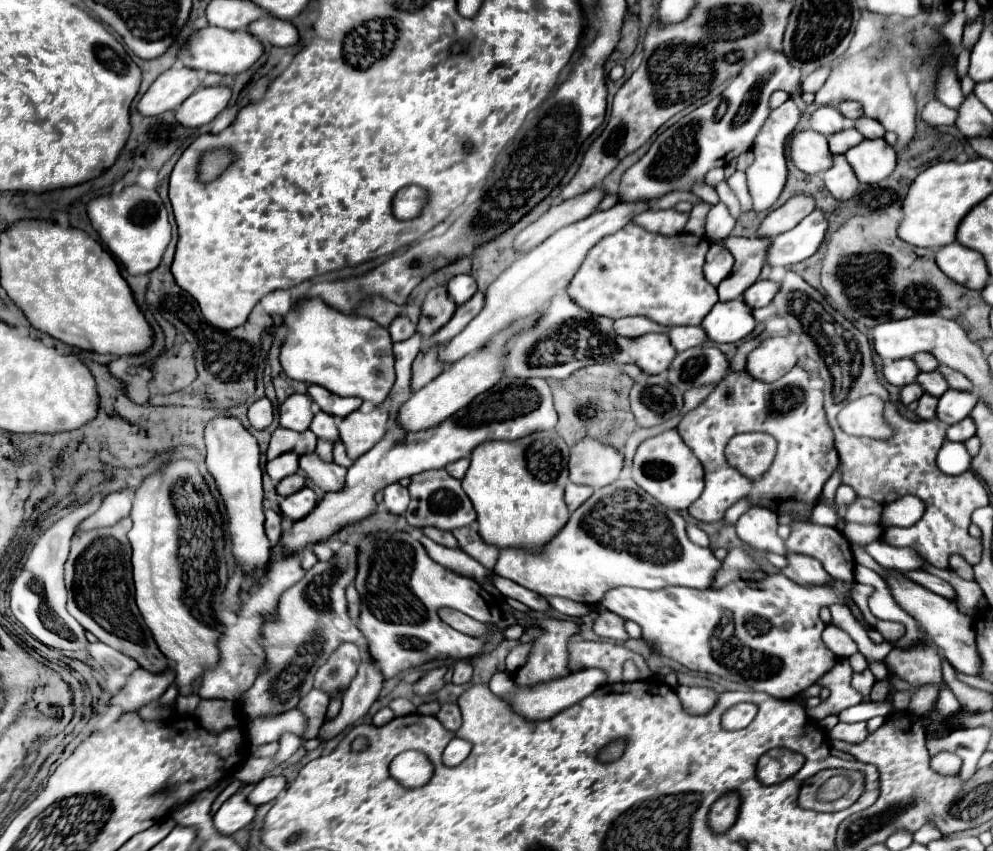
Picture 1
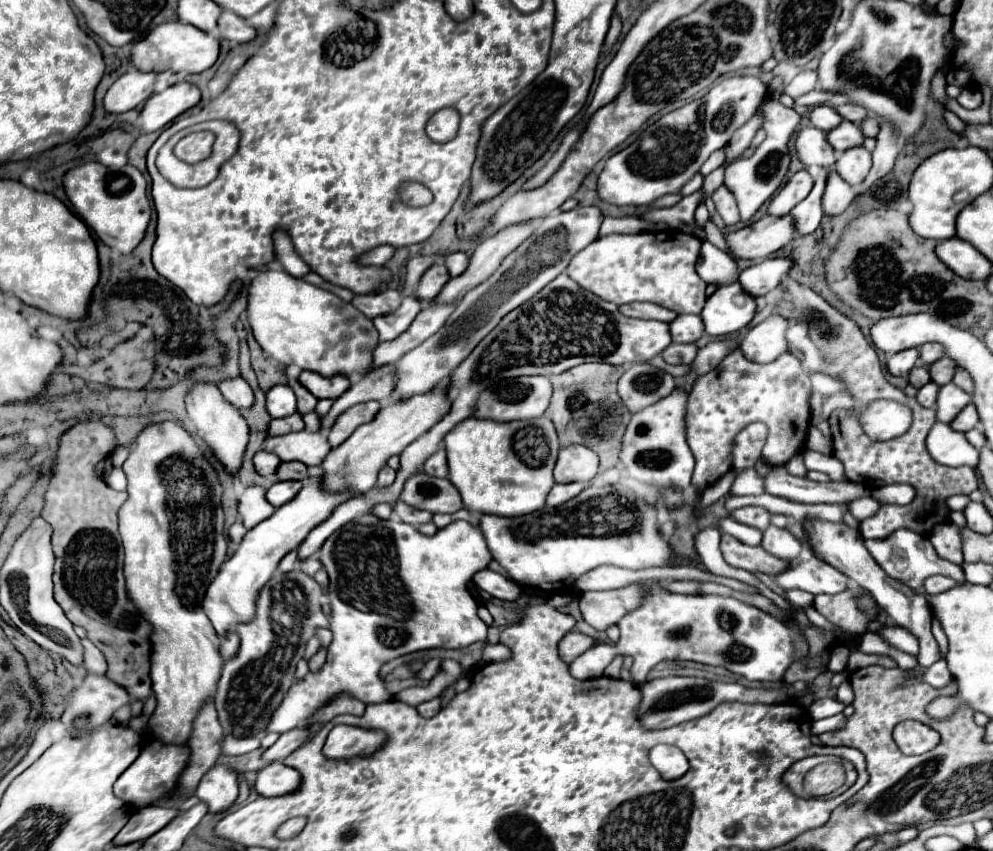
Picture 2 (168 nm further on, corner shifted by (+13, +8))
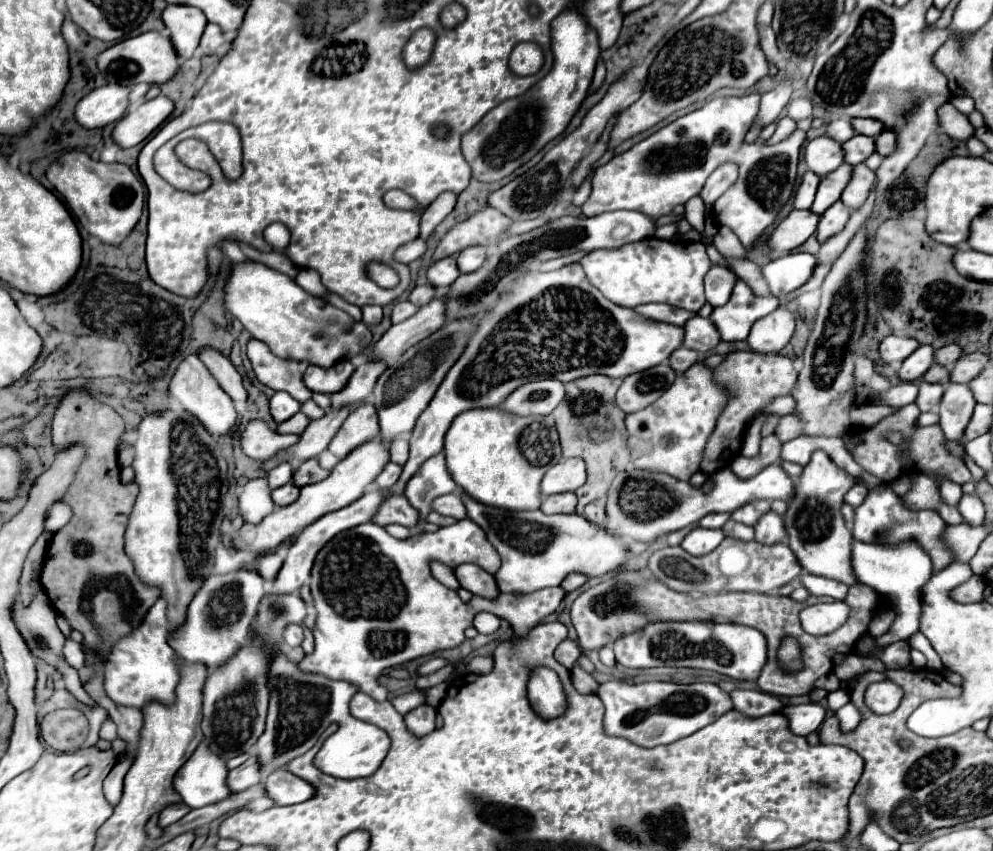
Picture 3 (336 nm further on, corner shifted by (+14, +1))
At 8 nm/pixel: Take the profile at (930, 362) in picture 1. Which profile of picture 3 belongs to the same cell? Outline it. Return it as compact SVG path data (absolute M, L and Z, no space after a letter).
M945 345L945 347L935 351L935 363L945 365L945 367L953 367L959 355L961 355L961 347L959 345Z

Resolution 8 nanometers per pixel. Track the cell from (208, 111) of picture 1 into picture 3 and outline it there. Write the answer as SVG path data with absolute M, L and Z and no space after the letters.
M165 95L145 101L137 111L127 113L117 123L113 131L115 143L119 143L119 147L123 149L139 145L173 113L173 109L175 109L175 103Z

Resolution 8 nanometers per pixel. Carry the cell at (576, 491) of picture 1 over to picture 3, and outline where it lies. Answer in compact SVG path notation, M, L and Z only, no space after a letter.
M561 493L561 495L549 495L541 503L541 511L547 515L555 513L573 513L577 507L577 495L575 493Z

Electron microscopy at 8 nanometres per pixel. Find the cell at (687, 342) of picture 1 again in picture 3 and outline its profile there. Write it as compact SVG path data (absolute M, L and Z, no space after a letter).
M695 315L691 317L685 325L685 339L683 339L683 345L687 349L693 349L693 351L701 351L701 353L707 353L711 351L721 339L717 337L717 329L713 329L713 323L709 319L703 319L701 315Z

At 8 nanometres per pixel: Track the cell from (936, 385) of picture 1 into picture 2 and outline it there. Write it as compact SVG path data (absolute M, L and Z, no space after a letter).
M944 356L944 358L940 358L938 362L934 362L934 364L930 366L930 374L932 374L932 380L934 380L936 384L944 386L944 384L952 382L956 368L958 368L958 364L956 364L952 358L946 358L946 356Z

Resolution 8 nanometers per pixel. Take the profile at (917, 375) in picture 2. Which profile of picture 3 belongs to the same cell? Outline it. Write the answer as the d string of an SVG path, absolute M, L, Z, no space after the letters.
M933 365L933 367L923 375L923 381L947 385L947 383L949 383L949 369L945 369L945 367L941 367L941 365Z

